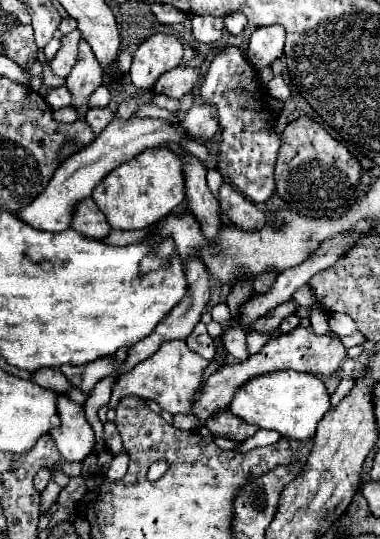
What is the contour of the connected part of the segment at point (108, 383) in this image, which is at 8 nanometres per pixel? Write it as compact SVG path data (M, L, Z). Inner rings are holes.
M112 375L110 377L106 377L106 379L102 379L96 387L94 387L94 391L92 391L92 397L88 397L88 401L86 401L86 419L88 419L88 423L92 425L92 429L94 429L94 435L96 435L96 453L100 453L102 449L104 449L104 425L100 423L100 419L98 419L98 409L102 407L102 405L106 405L108 403L108 399L110 399L110 393L112 393L112 383L114 383L114 379L112 379Z

